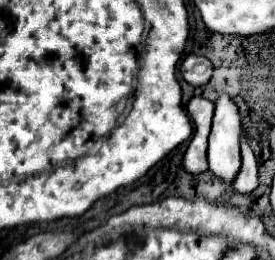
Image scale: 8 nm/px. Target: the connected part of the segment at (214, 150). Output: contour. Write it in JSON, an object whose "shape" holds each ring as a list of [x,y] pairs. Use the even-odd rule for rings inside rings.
{"shape":[[[222,94],[216,100],[210,144],[208,144],[208,164],[210,172],[224,184],[232,184],[240,172],[240,116],[236,104]]]}

